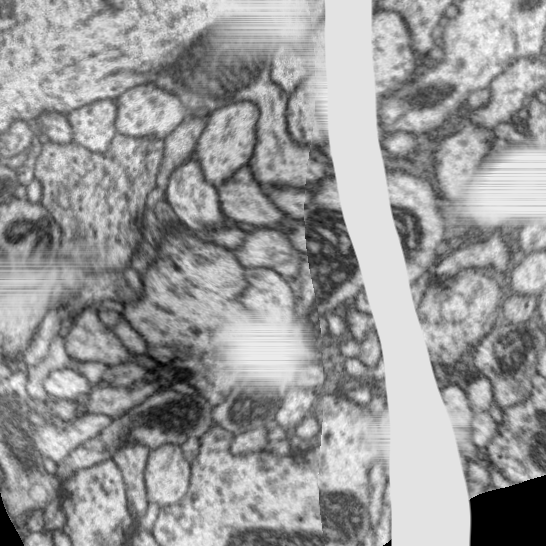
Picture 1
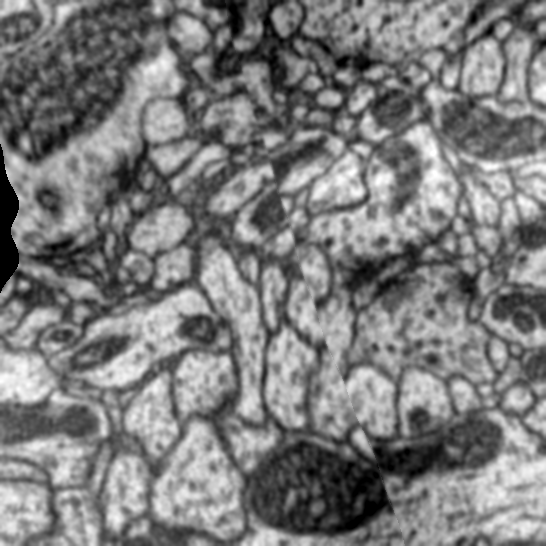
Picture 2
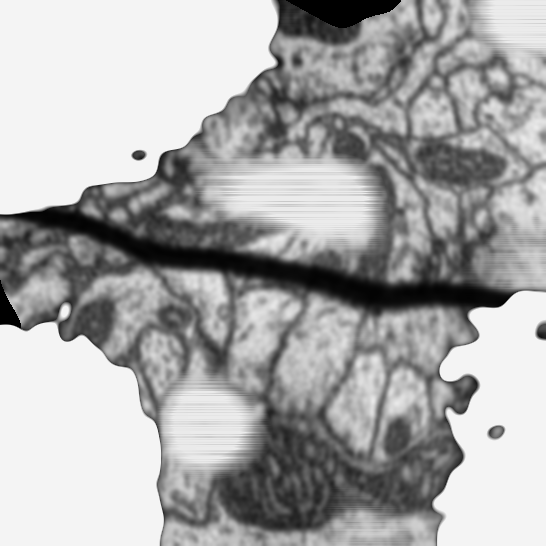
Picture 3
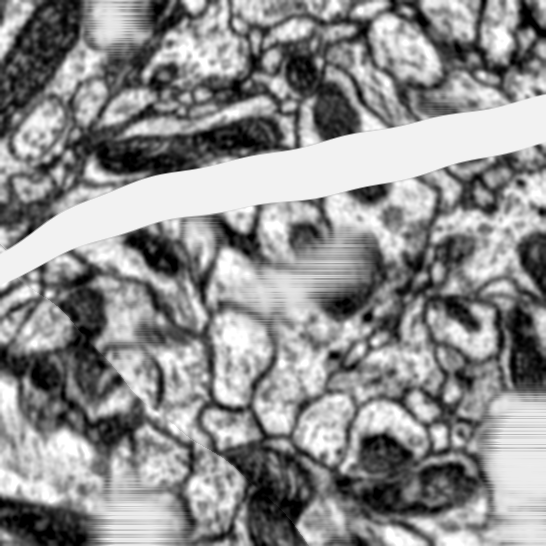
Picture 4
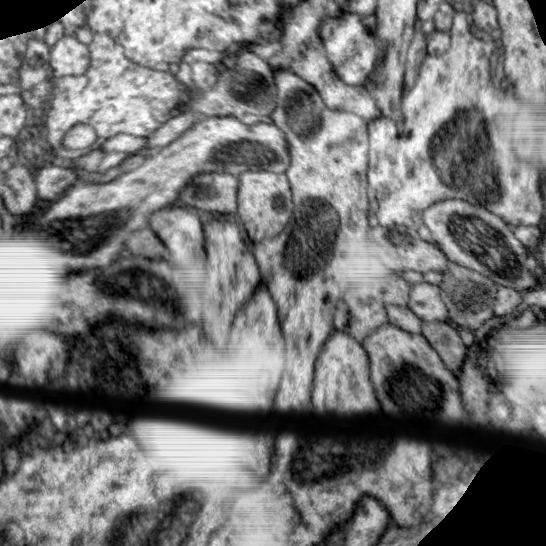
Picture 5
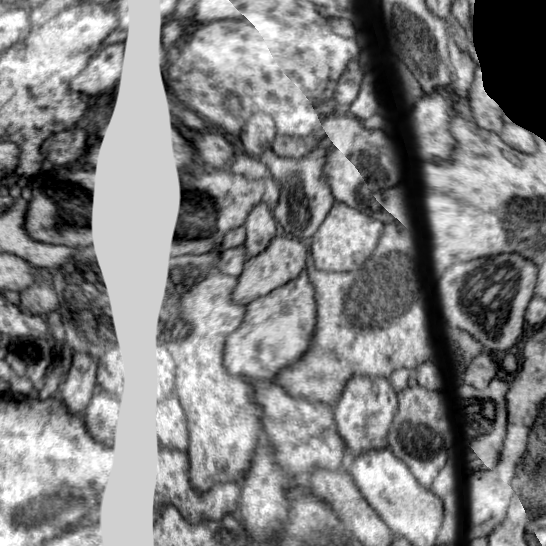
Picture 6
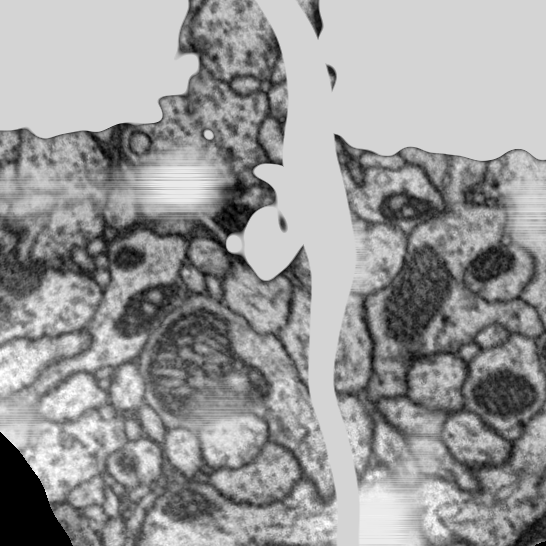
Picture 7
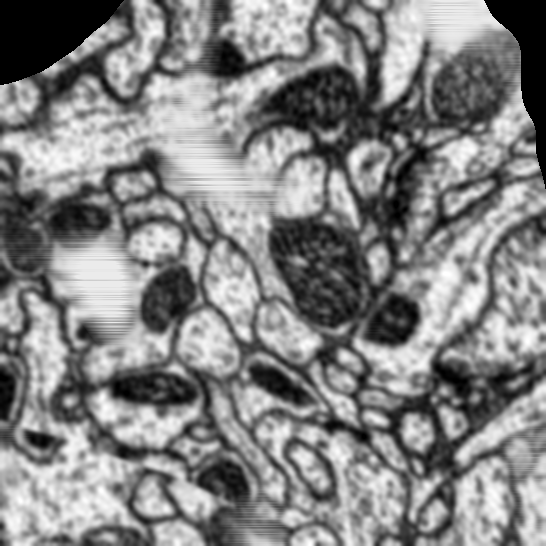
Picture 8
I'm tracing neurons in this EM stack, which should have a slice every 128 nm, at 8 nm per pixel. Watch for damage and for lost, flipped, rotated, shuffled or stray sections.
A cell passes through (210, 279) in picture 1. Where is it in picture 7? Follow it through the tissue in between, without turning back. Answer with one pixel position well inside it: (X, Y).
(428, 310)

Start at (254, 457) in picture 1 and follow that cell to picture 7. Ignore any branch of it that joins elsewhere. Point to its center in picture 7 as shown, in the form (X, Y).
(242, 27)

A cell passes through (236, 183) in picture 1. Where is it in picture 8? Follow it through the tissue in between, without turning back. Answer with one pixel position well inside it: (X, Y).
(339, 379)

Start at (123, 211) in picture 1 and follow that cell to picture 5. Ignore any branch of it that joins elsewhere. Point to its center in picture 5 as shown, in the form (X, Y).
(366, 304)

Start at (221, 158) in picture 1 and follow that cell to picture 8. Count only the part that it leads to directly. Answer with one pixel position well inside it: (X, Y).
(230, 282)

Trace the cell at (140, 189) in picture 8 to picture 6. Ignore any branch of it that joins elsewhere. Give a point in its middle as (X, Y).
(411, 510)

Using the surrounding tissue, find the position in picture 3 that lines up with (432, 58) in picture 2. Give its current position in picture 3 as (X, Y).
(380, 102)

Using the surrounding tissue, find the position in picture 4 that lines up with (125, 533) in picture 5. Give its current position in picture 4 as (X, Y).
(57, 537)

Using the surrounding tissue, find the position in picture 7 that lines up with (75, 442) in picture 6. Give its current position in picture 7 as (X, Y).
(226, 514)

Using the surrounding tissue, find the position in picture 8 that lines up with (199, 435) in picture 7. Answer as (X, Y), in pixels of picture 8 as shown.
(320, 196)

